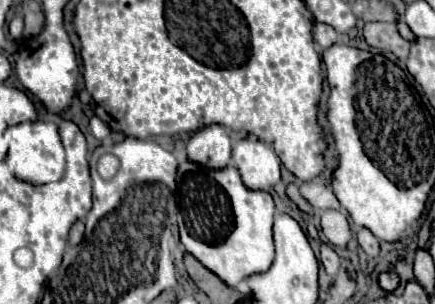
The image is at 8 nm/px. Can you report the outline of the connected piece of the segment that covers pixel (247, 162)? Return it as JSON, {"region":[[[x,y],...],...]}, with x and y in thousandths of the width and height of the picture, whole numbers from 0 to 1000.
{"region":[[[584,451],[543,470],[533,490],[533,530],[570,622],[621,628],[644,595],[644,523],[621,477]]]}

